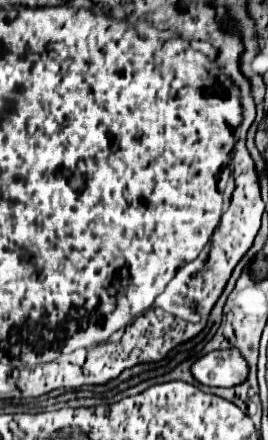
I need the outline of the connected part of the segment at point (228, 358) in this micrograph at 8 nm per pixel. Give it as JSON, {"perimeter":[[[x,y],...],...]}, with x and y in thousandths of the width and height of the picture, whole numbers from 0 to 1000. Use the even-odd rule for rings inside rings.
{"perimeter":[[[881,791],[791,795],[709,832],[716,855],[761,877],[873,877],[925,855],[925,827]]]}

